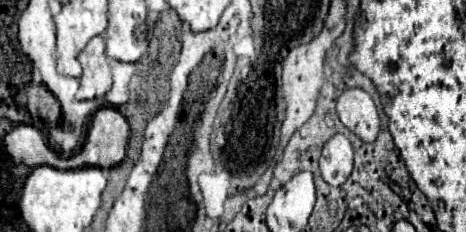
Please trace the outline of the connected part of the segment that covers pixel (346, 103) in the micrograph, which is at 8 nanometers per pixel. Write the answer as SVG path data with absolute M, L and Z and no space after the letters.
M346 89L338 101L336 111L340 121L356 133L362 141L372 143L378 137L380 121L372 97L362 89Z

